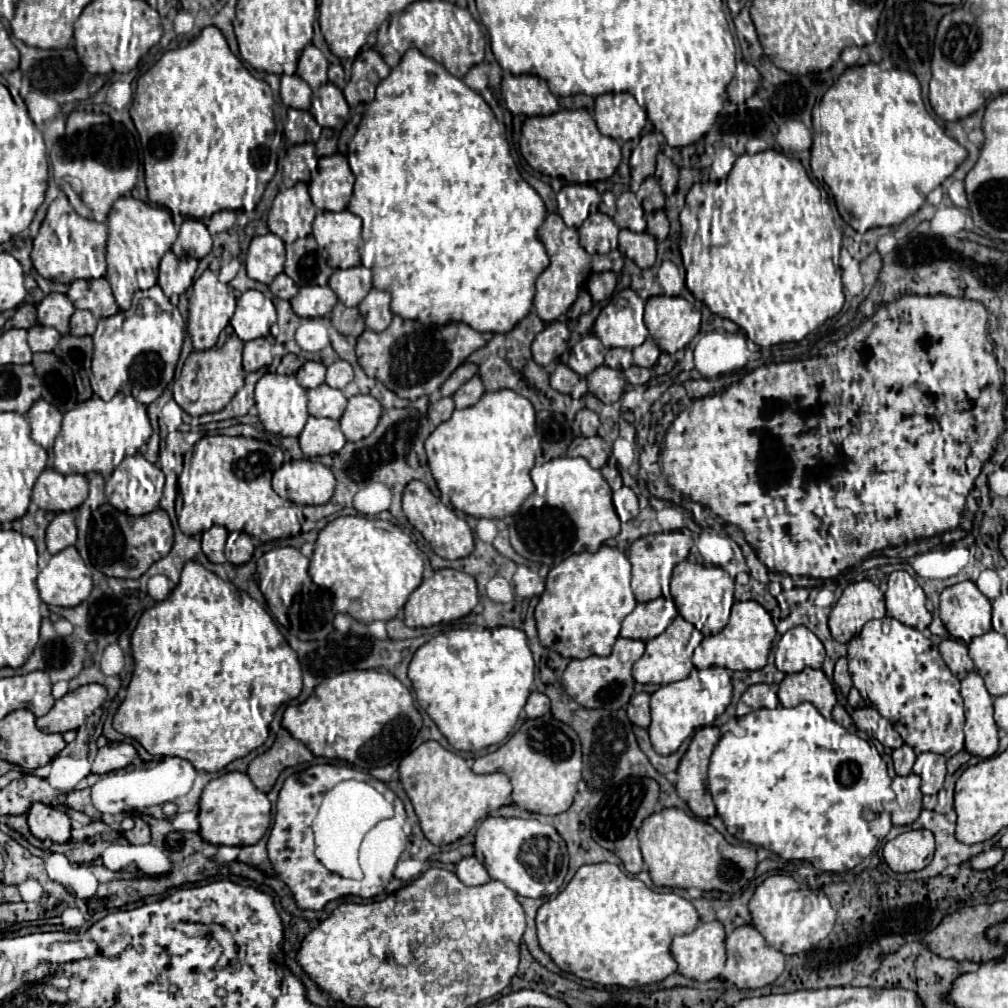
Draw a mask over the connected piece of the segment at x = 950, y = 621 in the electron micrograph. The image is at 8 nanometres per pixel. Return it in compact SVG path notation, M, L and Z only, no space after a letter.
M974 582L948 586L940 594L940 618L956 640L968 644L972 638L992 630L990 614L992 604Z

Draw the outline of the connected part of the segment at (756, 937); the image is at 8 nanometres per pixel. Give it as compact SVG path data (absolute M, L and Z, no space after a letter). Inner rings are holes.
M740 926L732 934L728 934L726 950L728 950L728 960L726 954L726 968L720 974L720 980L728 980L740 990L744 988L754 990L754 988L768 986L784 972L784 954L770 948L754 926Z

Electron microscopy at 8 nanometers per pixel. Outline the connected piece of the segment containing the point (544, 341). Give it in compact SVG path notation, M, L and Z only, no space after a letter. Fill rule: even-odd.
M562 322L548 324L532 342L532 358L540 366L550 366L568 350L568 328Z

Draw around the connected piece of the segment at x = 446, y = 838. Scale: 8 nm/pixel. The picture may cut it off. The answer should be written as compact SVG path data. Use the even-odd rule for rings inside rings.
M424 742L402 758L400 782L414 806L424 836L436 846L464 838L478 820L504 806L512 792L508 776L502 772L474 774L462 756L442 748L438 742Z

